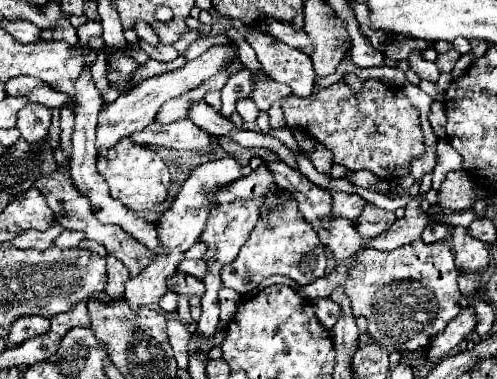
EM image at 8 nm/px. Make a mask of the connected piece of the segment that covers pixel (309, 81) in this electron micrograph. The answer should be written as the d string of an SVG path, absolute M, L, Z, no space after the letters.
M224 18L224 22L214 22L214 24L212 24L212 34L226 32L226 26L228 26L228 24L232 24L238 32L242 32L242 34L246 36L248 44L256 50L256 56L258 56L258 60L260 60L264 72L266 72L272 80L282 82L282 84L288 84L288 86L292 88L292 94L294 94L294 96L306 98L306 96L312 94L316 74L314 74L314 70L312 70L312 60L310 60L308 54L304 54L304 52L300 52L300 50L296 50L296 48L292 48L292 46L288 46L288 44L284 44L284 42L278 42L278 40L274 40L272 36L264 36L264 34L260 34L260 32L252 32L252 36L248 36L248 32L244 32L246 24L240 24L238 20L228 20L228 18Z

